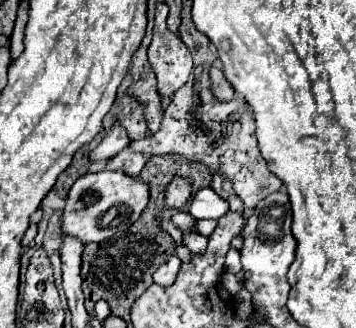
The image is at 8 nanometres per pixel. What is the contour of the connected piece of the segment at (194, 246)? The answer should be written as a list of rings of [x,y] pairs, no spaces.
[[[184,234],[182,236],[182,242],[184,246],[192,252],[192,254],[202,254],[206,250],[206,244],[208,244],[208,238],[200,236],[200,234]]]

